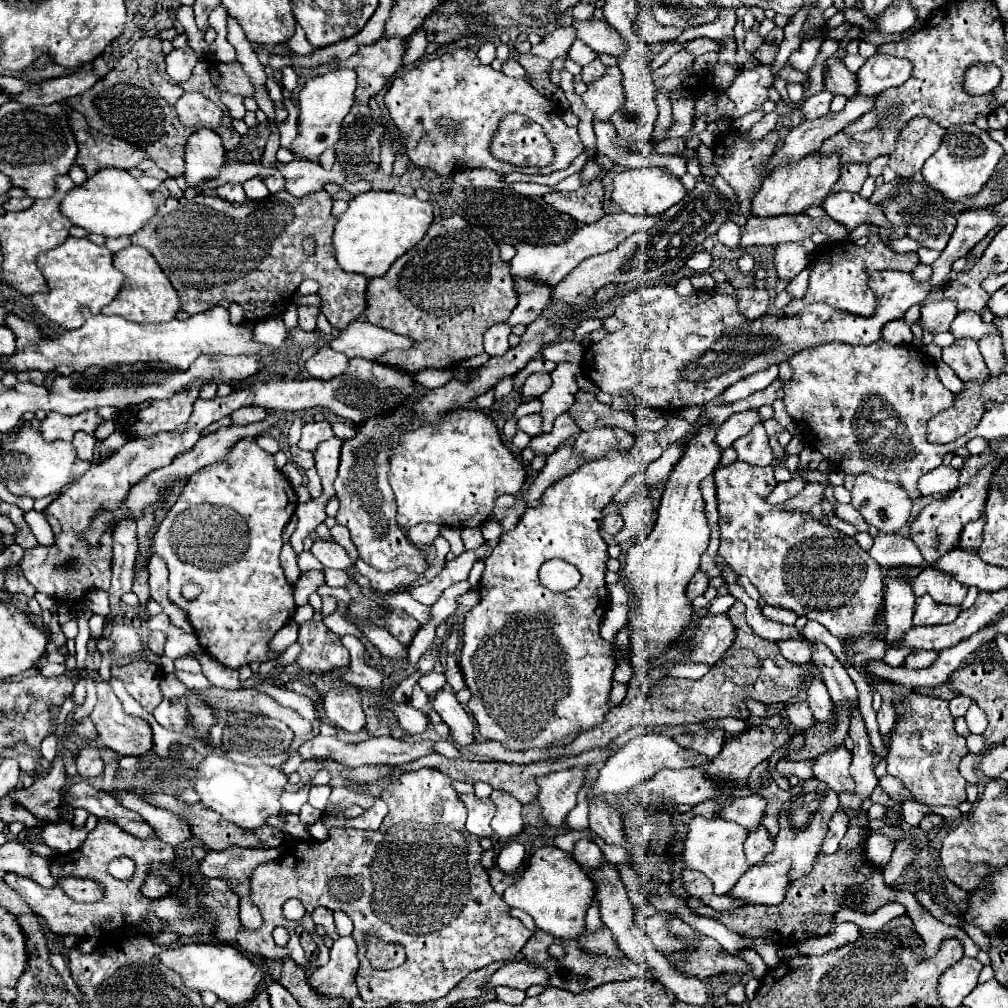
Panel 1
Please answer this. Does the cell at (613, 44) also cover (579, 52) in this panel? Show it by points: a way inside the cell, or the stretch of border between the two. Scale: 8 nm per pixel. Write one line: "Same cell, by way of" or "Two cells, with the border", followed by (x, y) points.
Two cells, with the border (577, 37), (599, 55)

